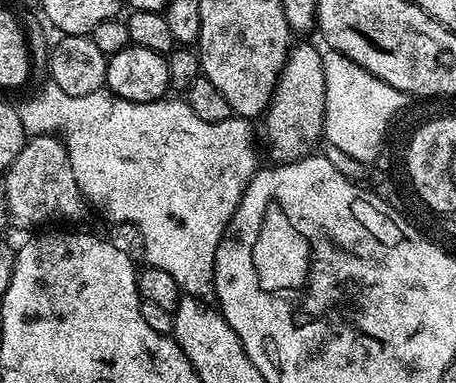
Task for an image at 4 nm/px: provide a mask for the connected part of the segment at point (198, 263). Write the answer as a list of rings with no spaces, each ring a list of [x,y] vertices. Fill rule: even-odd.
[[[47,85],[38,95],[31,96],[25,104],[20,104],[19,110],[23,129],[30,136],[59,133],[69,154],[72,172],[75,173],[75,181],[78,182],[79,189],[90,204],[98,203],[117,223],[134,223],[137,226],[137,231],[141,234],[141,243],[145,246],[144,262],[148,266],[166,271],[175,280],[175,285],[179,285],[179,289],[186,296],[208,300],[213,295],[215,253],[219,249],[219,241],[225,236],[225,230],[229,227],[231,217],[259,167],[257,143],[253,140],[254,124],[250,120],[234,117],[227,121],[212,123],[211,121],[203,121],[196,113],[191,113],[189,106],[180,98],[166,97],[150,103],[136,103],[121,99],[118,95],[112,95],[107,89],[87,93],[86,96],[68,96],[67,93],[63,93],[63,90],[54,85]]]

